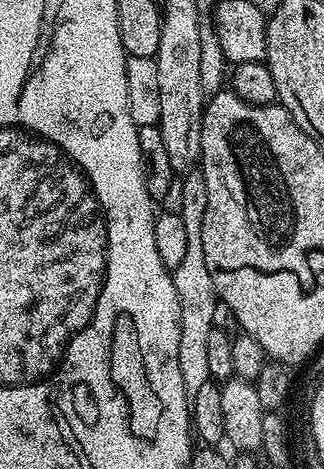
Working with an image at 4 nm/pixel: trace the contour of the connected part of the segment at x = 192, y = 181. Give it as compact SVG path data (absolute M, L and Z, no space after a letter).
M191 171L183 179L183 205L181 218L187 226L187 255L179 267L171 270L175 283L175 295L179 295L179 372L183 374L183 391L189 402L195 399L203 383L210 381L207 367L207 338L218 324L219 298L211 283L211 271L207 271L207 259L203 255L201 224L207 207L207 183L199 171Z

